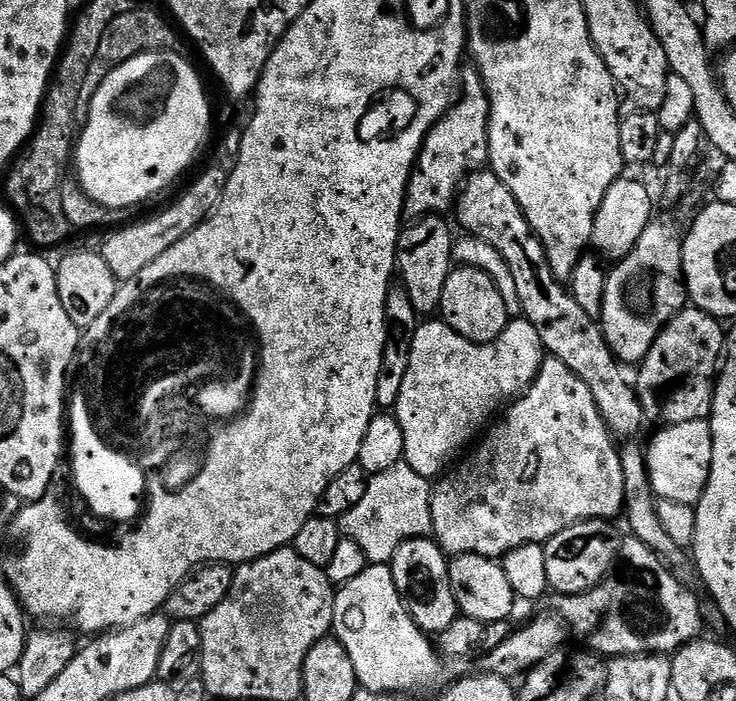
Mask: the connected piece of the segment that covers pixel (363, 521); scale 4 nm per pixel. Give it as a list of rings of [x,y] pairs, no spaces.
[[[406,463],[395,464],[390,470],[377,472],[369,479],[366,495],[358,501],[358,506],[339,517],[340,531],[347,539],[362,546],[362,554],[366,554],[369,564],[391,565],[394,550],[398,550],[402,542],[432,536],[431,497],[429,477],[410,470]]]

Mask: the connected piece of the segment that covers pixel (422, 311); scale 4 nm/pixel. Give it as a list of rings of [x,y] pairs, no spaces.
[[[429,214],[421,220],[411,221],[401,231],[396,247],[399,283],[410,298],[414,310],[424,318],[431,317],[439,309],[442,290],[446,290],[446,278],[454,267],[452,255],[454,235],[452,236],[444,219],[443,215]]]

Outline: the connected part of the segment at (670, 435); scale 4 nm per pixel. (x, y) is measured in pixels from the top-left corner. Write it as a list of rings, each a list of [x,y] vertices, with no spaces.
[[[701,418],[694,422],[678,422],[677,424],[669,424],[659,429],[660,433],[652,440],[652,445],[647,445],[646,455],[648,458],[648,473],[650,474],[650,482],[652,488],[655,490],[657,497],[661,500],[669,500],[670,502],[682,502],[683,504],[690,504],[695,506],[702,498],[702,494],[706,490],[706,482],[710,478],[710,466],[714,458],[714,442],[712,441],[712,425],[707,419]]]

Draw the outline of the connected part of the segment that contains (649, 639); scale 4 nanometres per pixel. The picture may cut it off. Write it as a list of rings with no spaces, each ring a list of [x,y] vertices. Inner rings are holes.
[[[630,534],[625,535],[620,541],[620,551],[616,558],[616,563],[611,572],[596,584],[590,590],[580,593],[578,596],[565,596],[561,595],[560,600],[554,608],[555,615],[559,616],[561,620],[564,621],[567,631],[572,632],[581,640],[583,647],[585,649],[591,650],[593,653],[599,654],[604,658],[615,658],[617,656],[642,656],[645,654],[671,654],[676,651],[676,649],[682,647],[684,644],[689,644],[691,640],[697,639],[701,635],[700,628],[705,627],[704,613],[702,611],[702,603],[687,588],[685,581],[681,577],[677,576],[667,564],[664,563],[662,558],[658,558],[658,554],[654,554],[654,550],[650,550],[650,546],[646,546],[646,542],[638,542],[638,538],[634,538]]]

